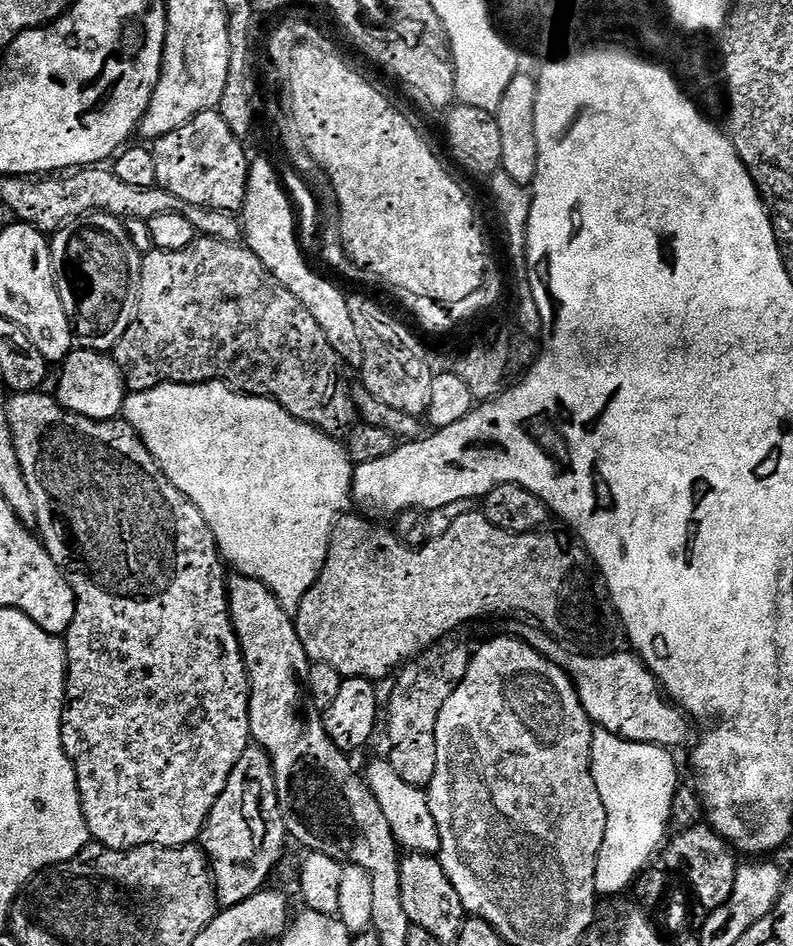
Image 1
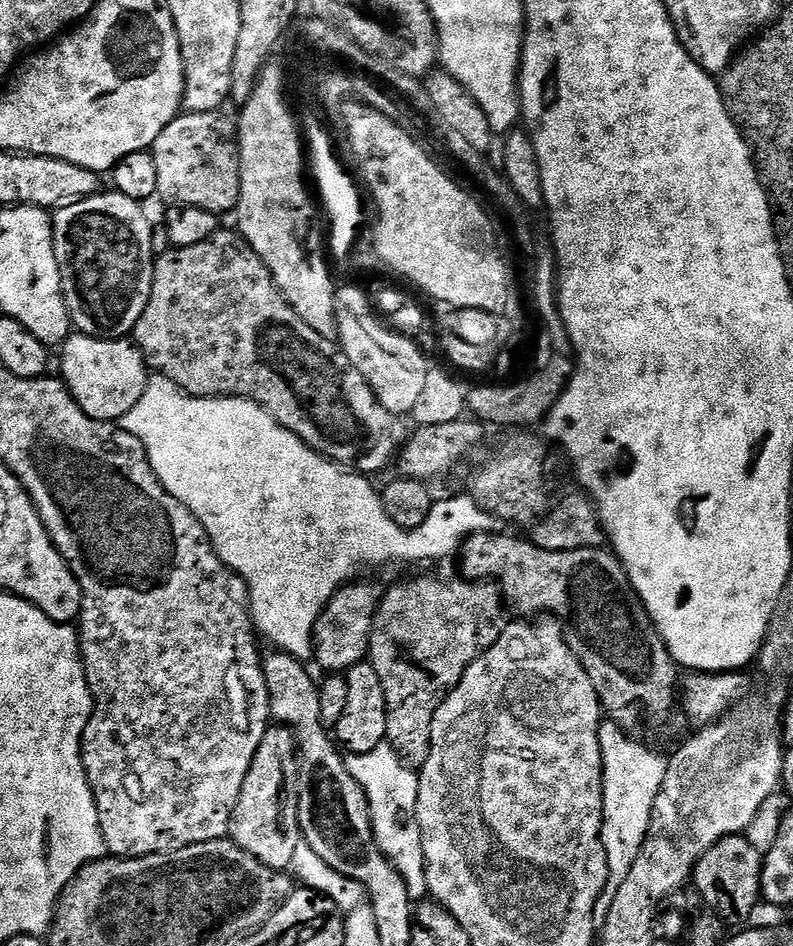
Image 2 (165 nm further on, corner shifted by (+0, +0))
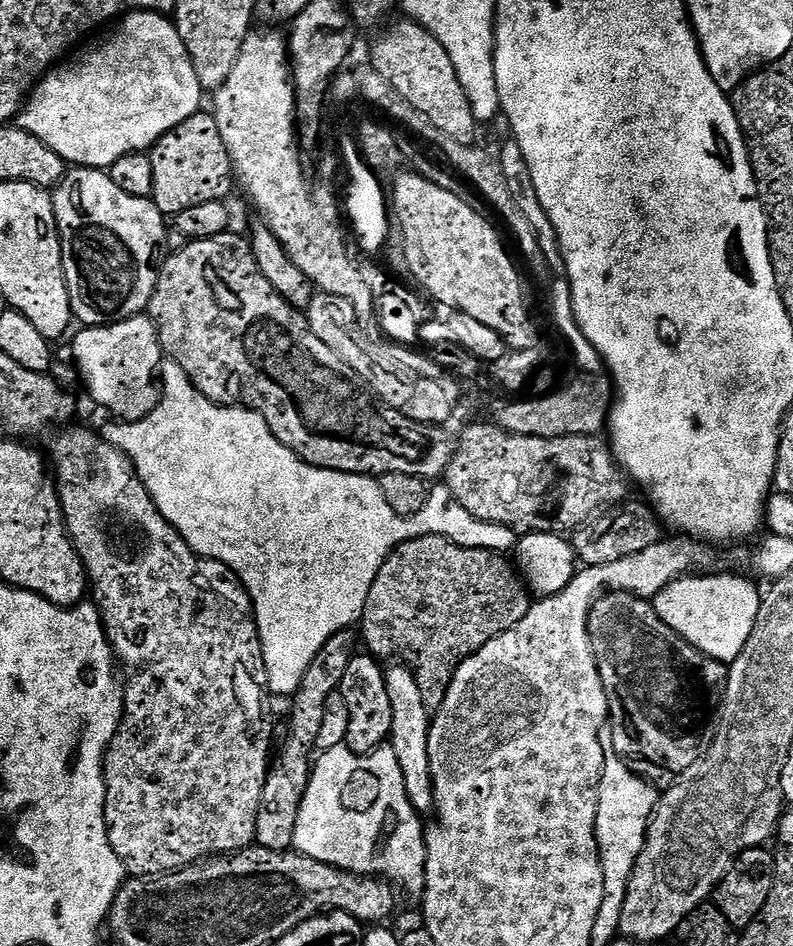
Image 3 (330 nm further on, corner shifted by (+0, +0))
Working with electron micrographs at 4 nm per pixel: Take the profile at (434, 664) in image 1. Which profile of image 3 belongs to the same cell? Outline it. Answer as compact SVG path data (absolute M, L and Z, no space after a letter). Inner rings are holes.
M419 536L399 544L378 570L358 632L363 647L381 661L391 656L404 659L416 676L424 705L435 710L446 698L460 664L486 642L518 626L529 607L529 590L507 555L467 548L446 536Z

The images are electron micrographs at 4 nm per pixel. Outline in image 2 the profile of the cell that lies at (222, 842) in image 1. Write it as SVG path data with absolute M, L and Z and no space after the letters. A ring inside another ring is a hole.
M270 726L258 746L258 754L254 754L254 762L246 774L246 782L242 782L242 794L238 794L238 806L234 806L234 814L230 822L228 836L246 854L258 858L271 868L288 870L292 867L294 850L302 842L300 823L298 822L298 749L296 736L291 728Z

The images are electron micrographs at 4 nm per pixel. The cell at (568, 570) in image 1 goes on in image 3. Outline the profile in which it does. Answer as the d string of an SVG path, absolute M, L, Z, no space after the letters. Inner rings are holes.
M619 590L611 593L612 600L601 599L598 606L593 607L592 615L588 621L588 633L592 636L592 649L598 662L598 672L602 678L602 684L608 695L608 718L610 727L614 734L614 750L618 758L630 771L636 773L643 780L660 790L667 790L683 776L697 762L701 760L710 750L710 746L716 737L716 723L720 721L720 711L724 705L724 695L728 685L729 665L722 660L716 660L712 656L707 656L702 650L698 650L690 642L683 640L678 633L656 613L655 607L643 596L633 596L631 592L621 592Z

